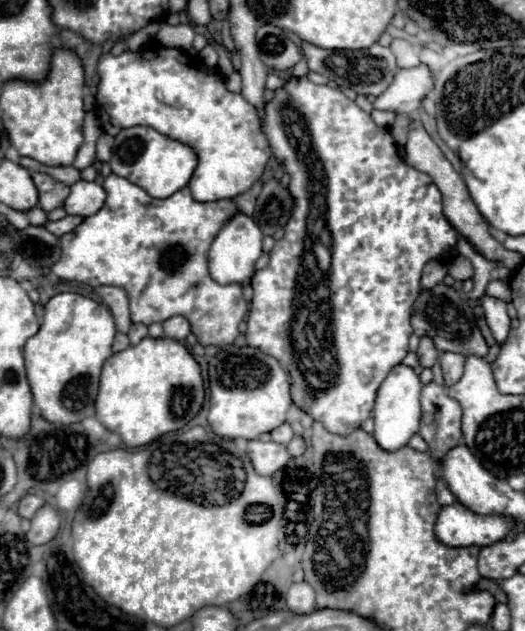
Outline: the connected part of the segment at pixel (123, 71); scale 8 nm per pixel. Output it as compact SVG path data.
M160 45L148 47L146 51L140 53L126 51L118 57L108 53L100 57L98 75L100 75L100 85L96 93L96 111L108 135L116 135L120 129L126 127L146 125L154 127L162 135L174 137L196 149L198 167L188 183L192 197L196 201L204 203L204 201L234 199L236 195L246 193L254 183L260 181L266 163L270 159L270 147L262 133L260 113L242 95L230 93L224 85L224 77L220 75L220 71L214 67L206 67L200 57Z

